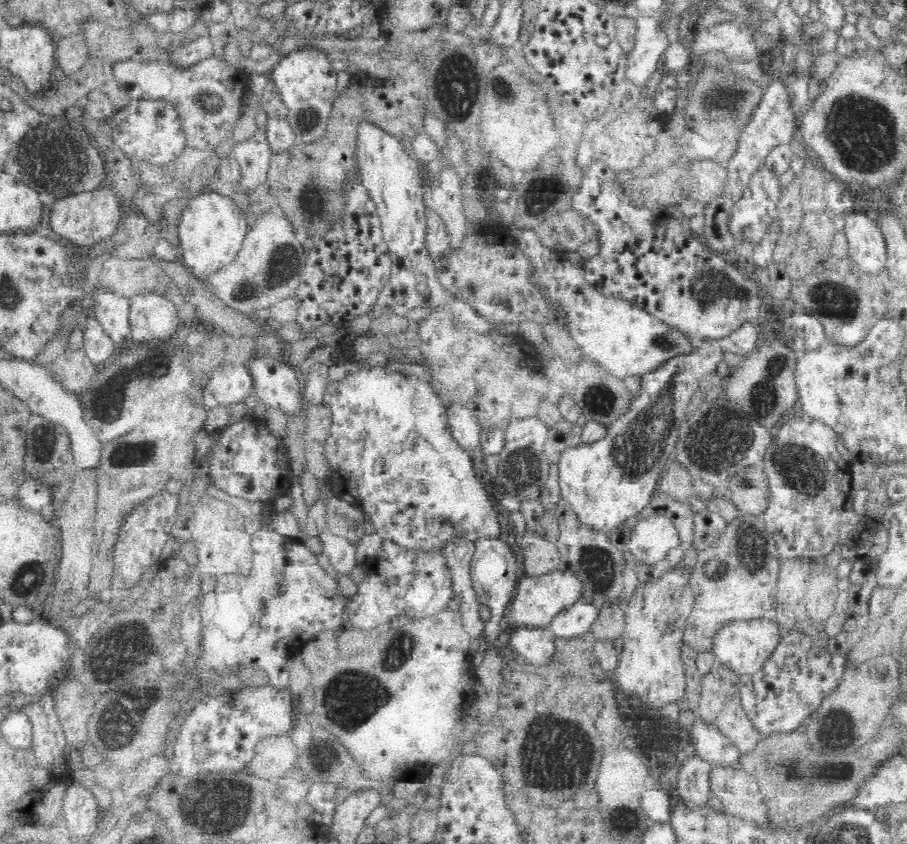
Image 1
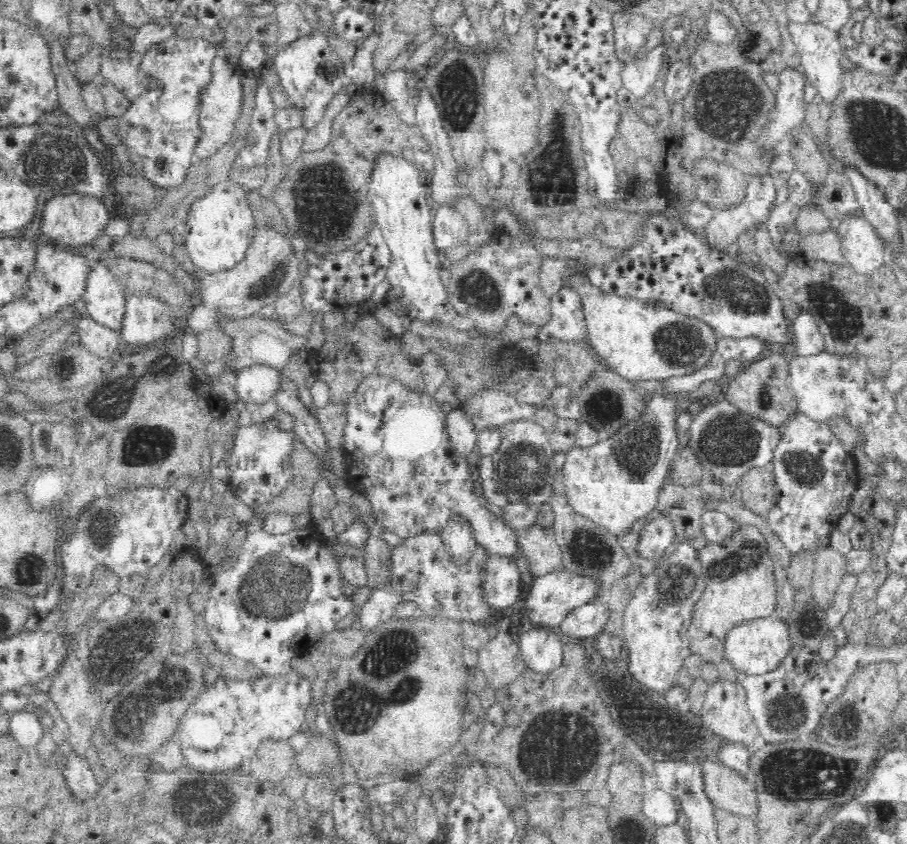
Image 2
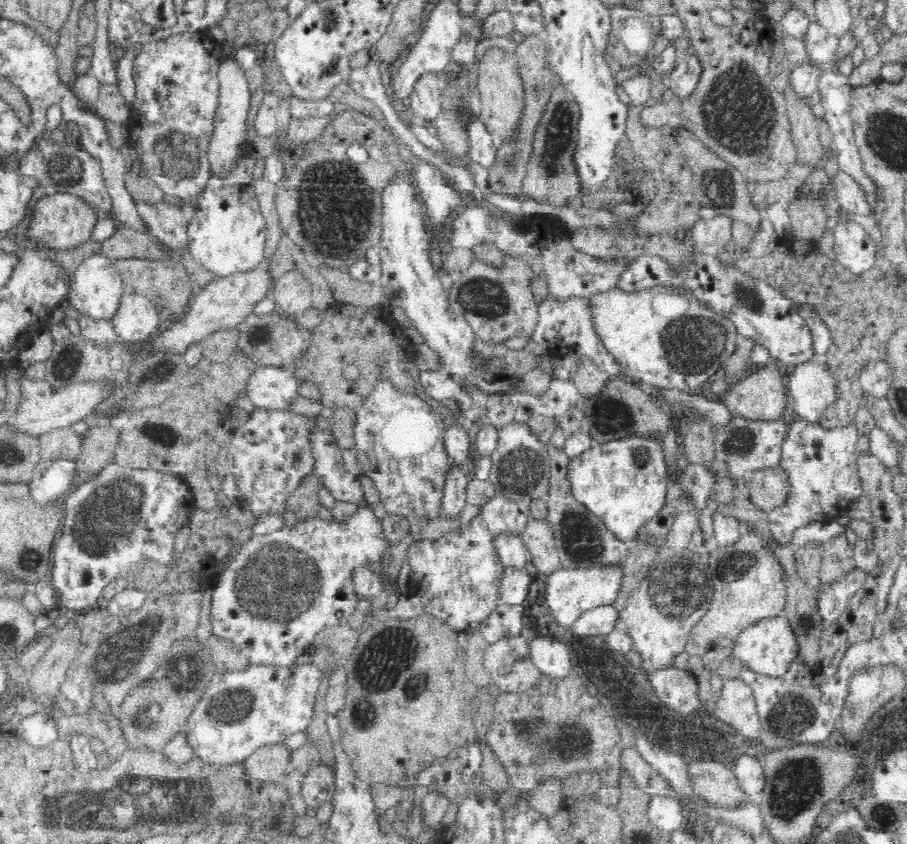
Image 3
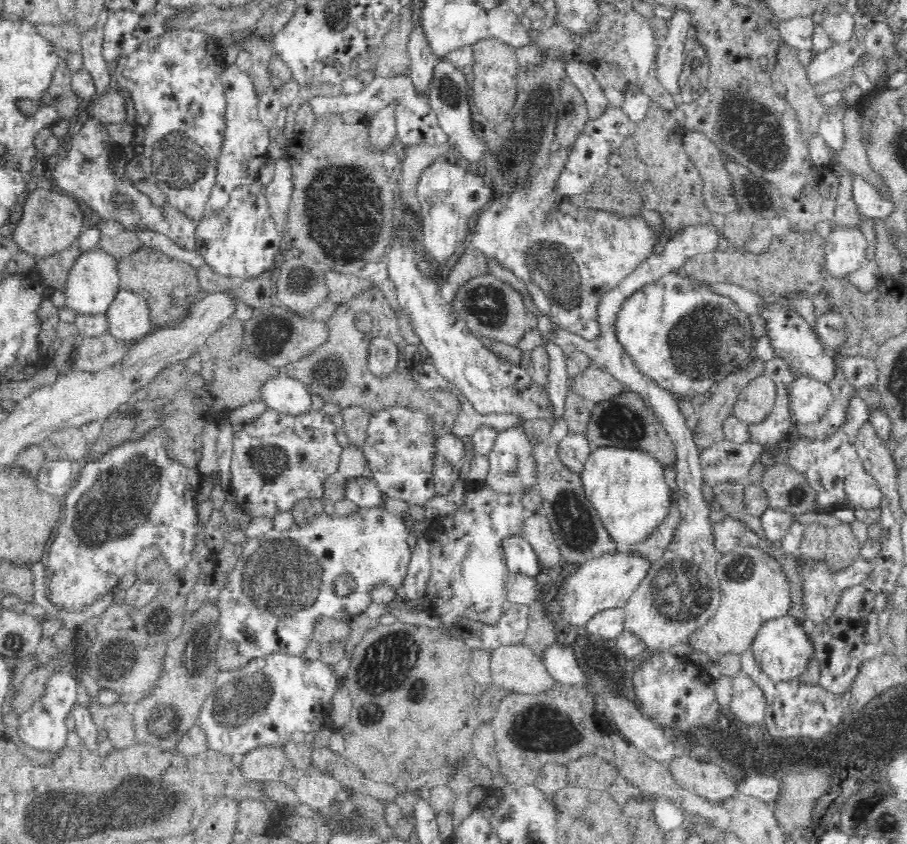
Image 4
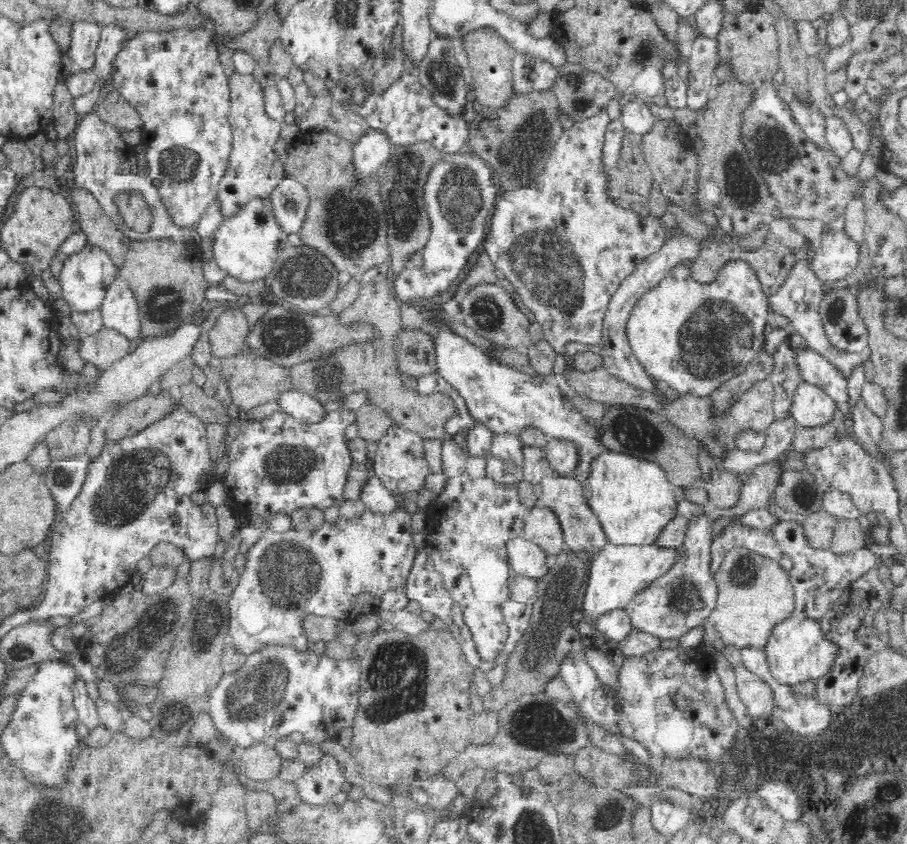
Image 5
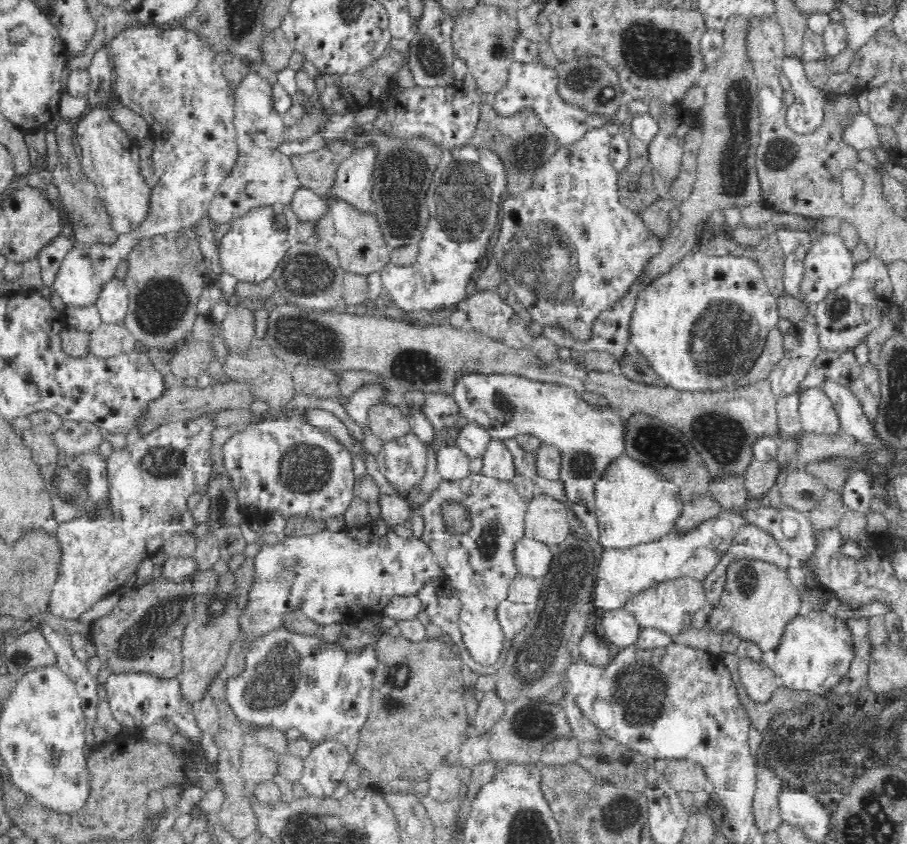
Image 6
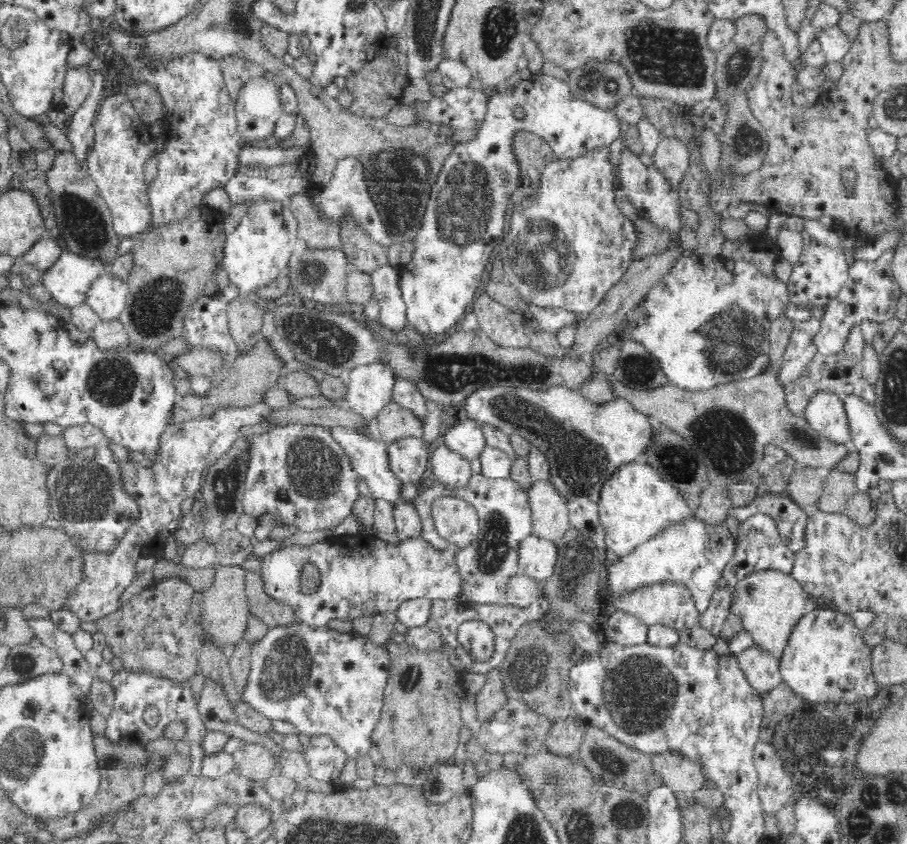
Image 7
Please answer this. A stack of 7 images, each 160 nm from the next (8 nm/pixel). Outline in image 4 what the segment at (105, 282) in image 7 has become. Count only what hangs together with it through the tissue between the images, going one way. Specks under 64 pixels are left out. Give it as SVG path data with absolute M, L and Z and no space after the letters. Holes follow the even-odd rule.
M121 289L106 312L108 335L133 343L155 328L150 320L150 306L138 293Z

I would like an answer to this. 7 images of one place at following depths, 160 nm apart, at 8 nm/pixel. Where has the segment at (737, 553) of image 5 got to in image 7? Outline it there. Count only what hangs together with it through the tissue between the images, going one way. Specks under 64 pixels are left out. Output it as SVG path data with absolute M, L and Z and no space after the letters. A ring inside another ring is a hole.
M756 570L746 574L731 594L730 613L740 616L743 629L750 634L757 646L778 660L788 642L790 631L810 608L803 587L791 576L780 570Z

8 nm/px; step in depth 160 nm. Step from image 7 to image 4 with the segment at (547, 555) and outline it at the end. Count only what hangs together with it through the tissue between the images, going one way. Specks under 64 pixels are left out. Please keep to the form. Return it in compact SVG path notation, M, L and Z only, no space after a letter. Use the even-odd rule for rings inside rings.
M512 535L502 540L502 549L508 571L536 577L540 573L536 554L522 535Z

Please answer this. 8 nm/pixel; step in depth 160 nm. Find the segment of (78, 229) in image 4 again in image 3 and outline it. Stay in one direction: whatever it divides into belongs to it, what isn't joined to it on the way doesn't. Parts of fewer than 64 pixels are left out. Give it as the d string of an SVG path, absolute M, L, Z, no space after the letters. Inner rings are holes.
M57 192L54 196L44 195L37 201L33 212L28 232L40 247L48 251L73 250L84 244L90 240L98 219L102 218L101 213L85 199L70 193Z

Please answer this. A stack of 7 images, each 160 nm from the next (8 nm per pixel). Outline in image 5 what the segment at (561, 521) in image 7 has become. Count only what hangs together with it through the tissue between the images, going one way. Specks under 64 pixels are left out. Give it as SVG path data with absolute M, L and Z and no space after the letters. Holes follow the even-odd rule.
M542 506L532 508L526 515L520 536L534 542L549 560L568 550L558 519L549 508Z

